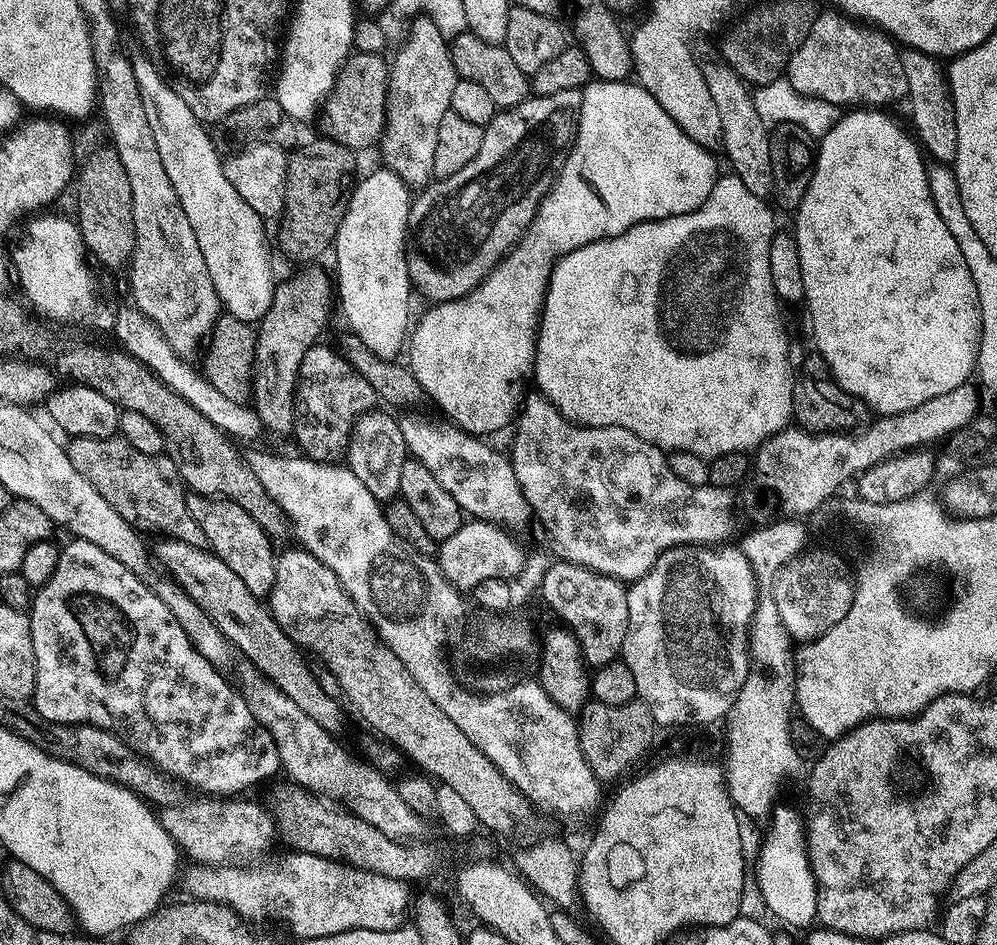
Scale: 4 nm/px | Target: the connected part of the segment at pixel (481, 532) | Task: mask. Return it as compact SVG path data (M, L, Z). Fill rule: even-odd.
M469 519L458 534L439 541L438 563L445 578L461 590L470 590L486 578L502 578L511 581L524 568L524 548L511 536L507 527L490 520Z

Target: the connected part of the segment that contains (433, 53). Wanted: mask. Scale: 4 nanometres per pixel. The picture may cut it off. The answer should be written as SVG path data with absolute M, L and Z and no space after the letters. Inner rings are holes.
M413 15L406 29L402 43L395 49L396 57L391 57L390 60L388 127L384 130L384 138L378 145L378 152L384 155L383 167L398 174L398 178L402 178L404 184L424 186L433 179L434 149L438 147L438 126L442 123L442 118L446 118L446 114L452 110L450 98L458 77L454 70L454 62L448 53L449 41L444 38L429 16Z

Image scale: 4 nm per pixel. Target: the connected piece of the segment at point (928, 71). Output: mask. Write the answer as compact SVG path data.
M904 50L901 51L900 57L902 70L906 70L906 104L912 107L911 127L914 129L914 135L921 149L931 159L933 156L937 165L951 165L958 154L958 126L954 122L952 95L948 92L945 69L942 64L940 68L940 60L935 56L921 56L919 52Z

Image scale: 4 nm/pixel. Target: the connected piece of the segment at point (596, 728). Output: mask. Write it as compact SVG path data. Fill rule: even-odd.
M639 698L630 701L626 706L602 706L602 702L589 699L590 726L586 720L588 711L581 708L578 723L582 725L580 750L586 750L584 758L597 780L607 782L616 780L631 764L636 764L644 756L644 751L652 744L658 725L650 710Z

